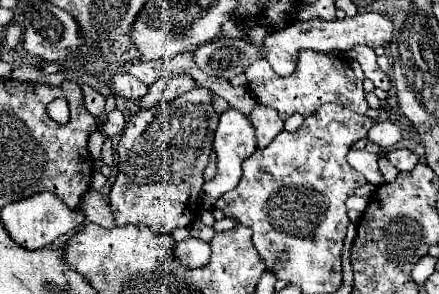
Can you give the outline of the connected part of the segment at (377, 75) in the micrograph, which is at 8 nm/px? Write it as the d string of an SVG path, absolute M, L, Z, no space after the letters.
M354 45L352 51L356 51L356 61L360 63L366 79L370 79L376 87L388 91L388 89L390 89L390 79L388 79L388 75L378 67L374 49L372 49L372 47L366 47L366 45Z

